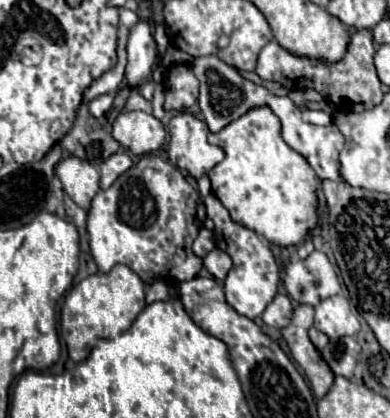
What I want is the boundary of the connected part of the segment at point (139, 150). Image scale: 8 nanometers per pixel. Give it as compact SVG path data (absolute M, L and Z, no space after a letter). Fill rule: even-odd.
M129 111L115 119L113 137L131 153L147 155L165 143L167 131L153 115L143 111Z

